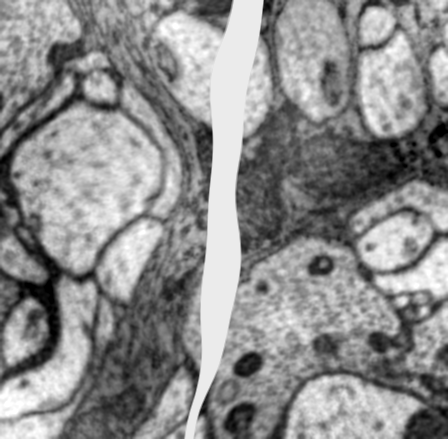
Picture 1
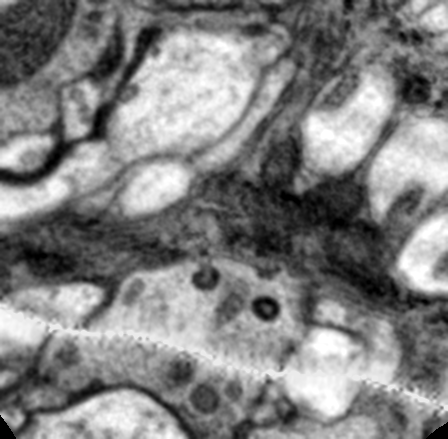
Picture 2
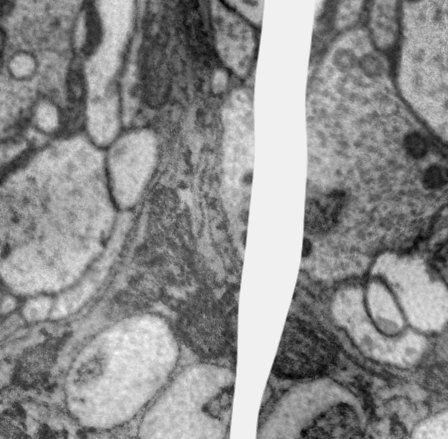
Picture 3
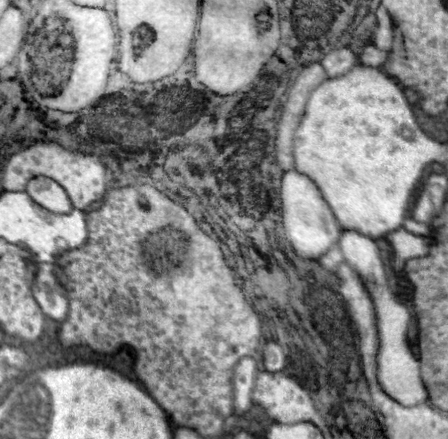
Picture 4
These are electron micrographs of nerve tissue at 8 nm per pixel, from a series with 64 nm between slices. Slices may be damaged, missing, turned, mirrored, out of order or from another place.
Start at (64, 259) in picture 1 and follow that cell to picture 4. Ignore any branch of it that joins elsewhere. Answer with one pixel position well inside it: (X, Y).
(361, 148)

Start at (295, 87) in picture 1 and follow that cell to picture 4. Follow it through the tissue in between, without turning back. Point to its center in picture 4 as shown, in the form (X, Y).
(158, 2)

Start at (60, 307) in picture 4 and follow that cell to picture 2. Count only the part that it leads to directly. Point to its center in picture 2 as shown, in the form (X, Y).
(263, 412)

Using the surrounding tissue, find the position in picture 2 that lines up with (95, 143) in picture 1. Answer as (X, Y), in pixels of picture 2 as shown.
(216, 79)

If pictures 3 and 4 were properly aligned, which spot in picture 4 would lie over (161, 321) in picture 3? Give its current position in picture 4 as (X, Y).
(215, 101)

